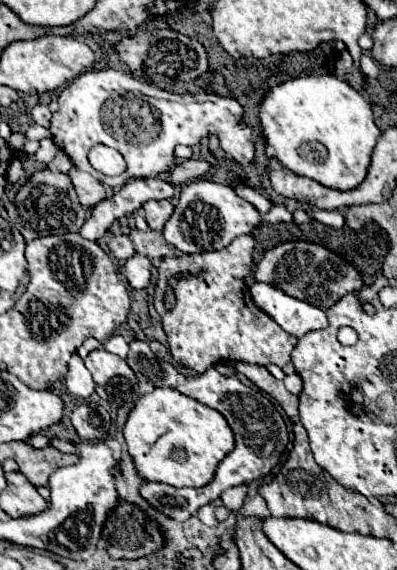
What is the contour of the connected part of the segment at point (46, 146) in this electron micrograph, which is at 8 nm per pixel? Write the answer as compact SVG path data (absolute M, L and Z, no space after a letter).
M44 138L44 140L40 140L40 148L38 148L36 154L28 154L24 150L18 150L16 154L18 154L20 160L36 160L40 164L48 164L58 154L58 150L60 148L52 142L52 138Z

